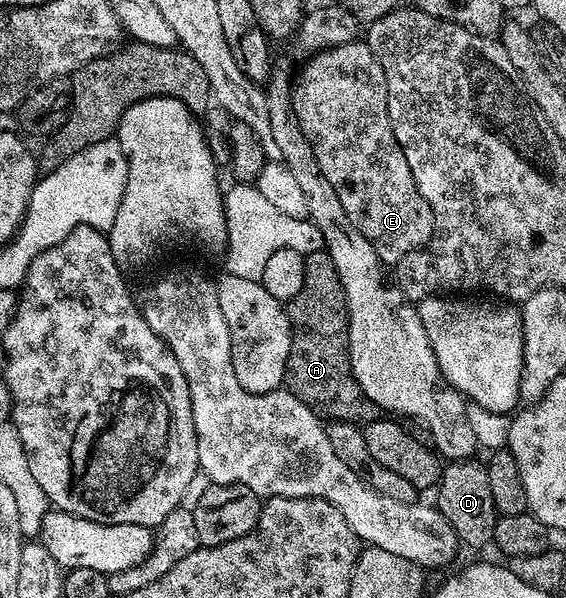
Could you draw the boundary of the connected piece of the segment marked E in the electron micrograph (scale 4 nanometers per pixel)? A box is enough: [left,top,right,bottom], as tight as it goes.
[292,42,434,265]

